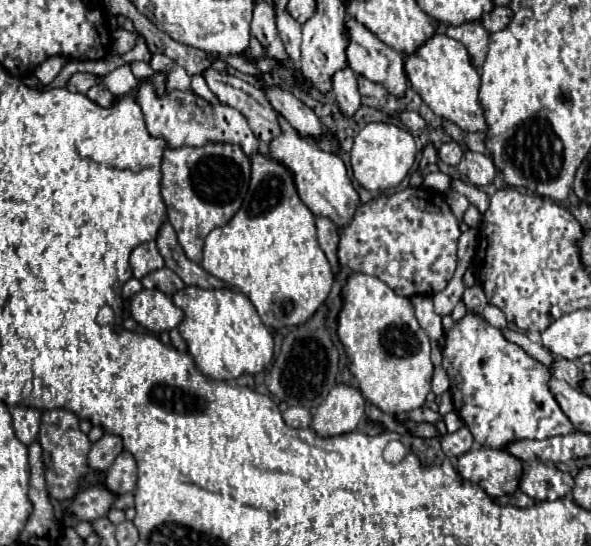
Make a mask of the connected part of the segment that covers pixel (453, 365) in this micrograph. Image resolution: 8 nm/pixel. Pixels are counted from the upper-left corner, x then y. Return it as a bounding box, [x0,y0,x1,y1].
[441,314,573,448]

